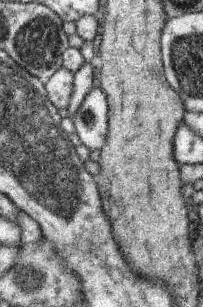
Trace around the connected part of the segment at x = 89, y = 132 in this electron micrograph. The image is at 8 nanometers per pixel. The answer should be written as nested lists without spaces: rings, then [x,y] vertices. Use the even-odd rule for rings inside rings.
[[[93,87],[86,95],[82,106],[74,114],[73,123],[80,142],[90,151],[100,150],[108,132],[108,106],[100,88]]]

